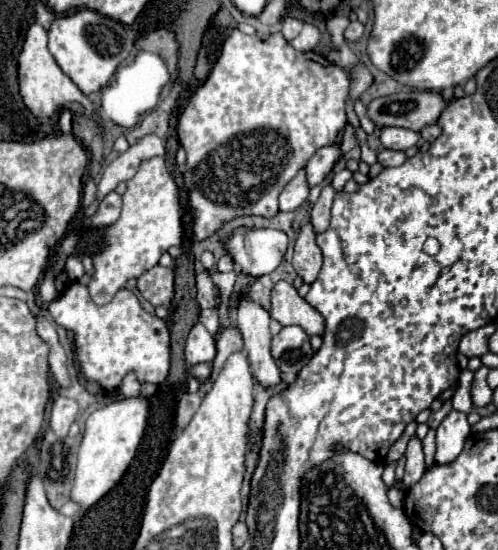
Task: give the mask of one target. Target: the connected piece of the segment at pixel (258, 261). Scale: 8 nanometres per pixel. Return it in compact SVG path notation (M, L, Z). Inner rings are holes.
M236 229L226 247L242 273L260 277L280 265L288 243L290 237L280 229Z

